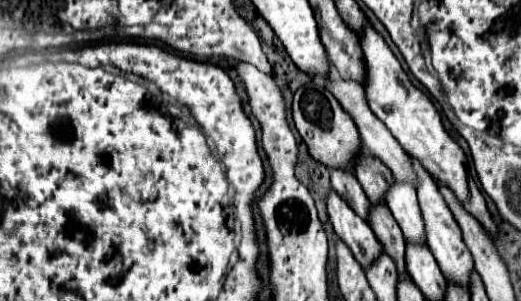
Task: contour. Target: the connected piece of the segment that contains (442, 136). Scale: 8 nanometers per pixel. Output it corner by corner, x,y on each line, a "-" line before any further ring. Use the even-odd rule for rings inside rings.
365,22
363,30
359,32
359,46
363,52
363,64
365,64
363,88
365,88
367,104
371,106
371,112
391,130
391,134
405,148
407,154
415,156
433,178
439,178
445,186
449,186
459,198
459,202
463,204
463,208
469,214
473,214
487,230
497,234
497,226
487,210
485,198
465,168
465,162
467,162
465,152
445,132
441,124
441,116
431,104
431,100
409,82
399,60
395,58
391,48
385,44
383,36
371,26
371,22

